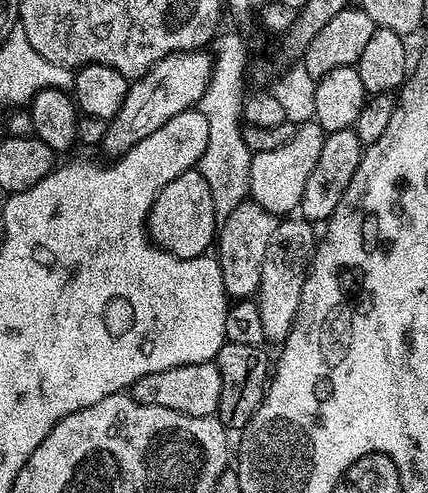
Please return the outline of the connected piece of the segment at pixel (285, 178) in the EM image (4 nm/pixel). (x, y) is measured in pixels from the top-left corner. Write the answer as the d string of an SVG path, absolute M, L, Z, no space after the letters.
M300 124L295 134L285 143L281 143L281 147L254 154L248 177L250 200L255 201L265 211L276 215L294 214L301 203L301 195L305 195L305 183L309 179L309 174L313 172L313 167L321 156L321 143L324 136L320 125Z

